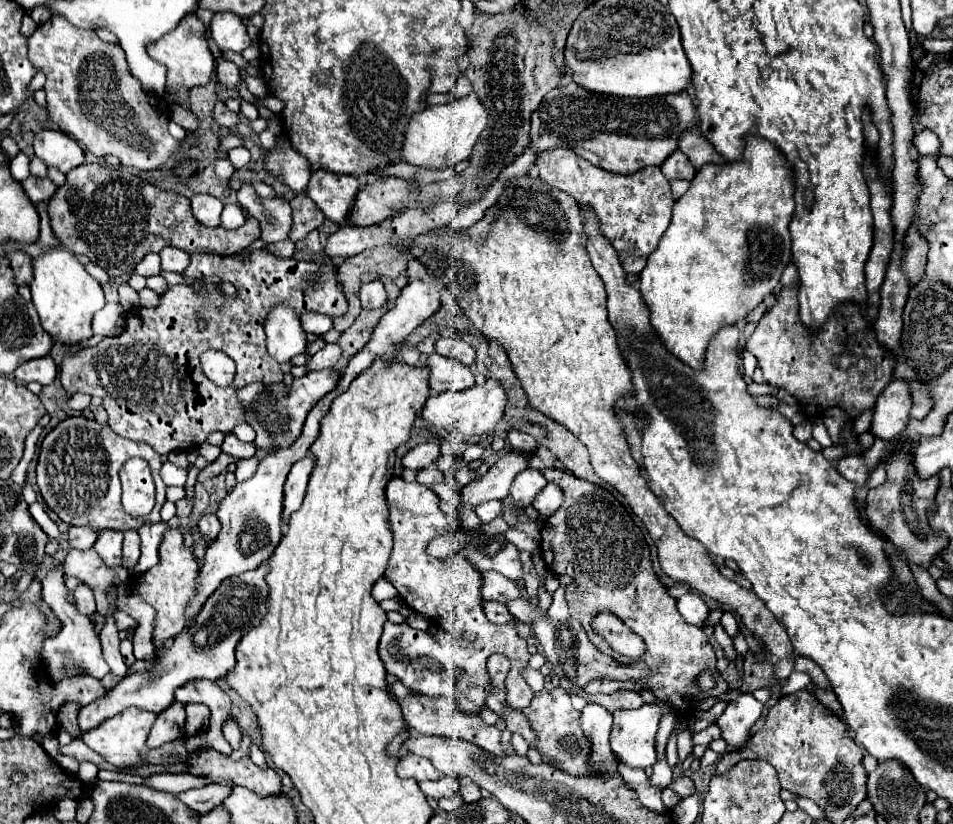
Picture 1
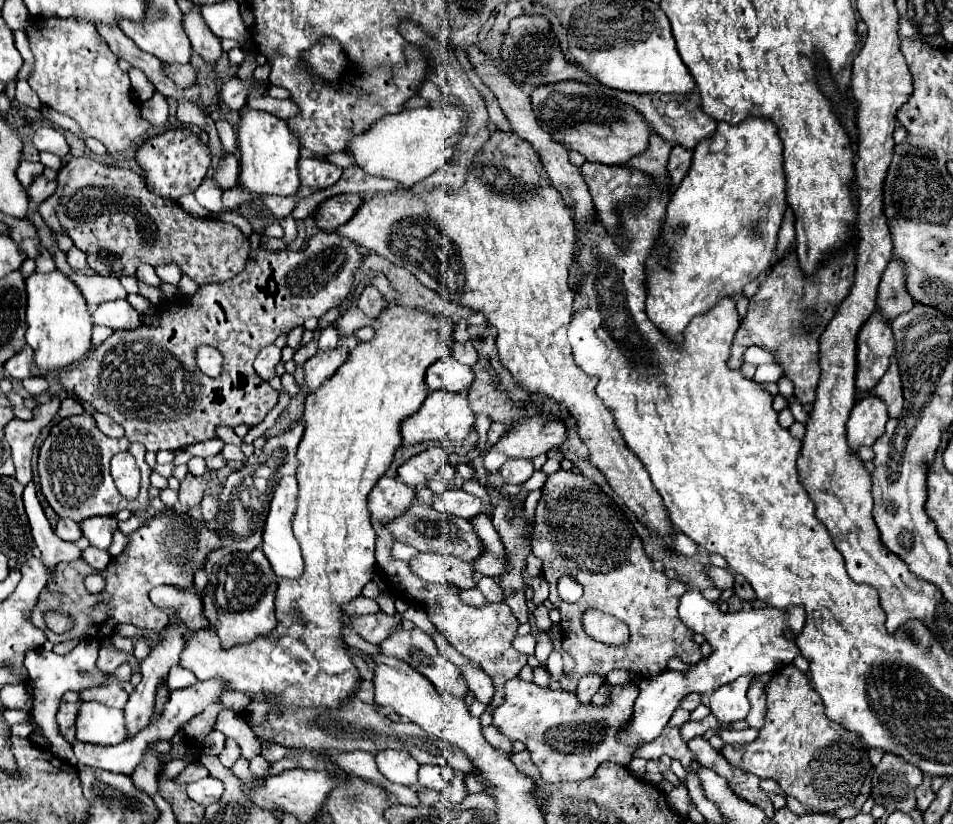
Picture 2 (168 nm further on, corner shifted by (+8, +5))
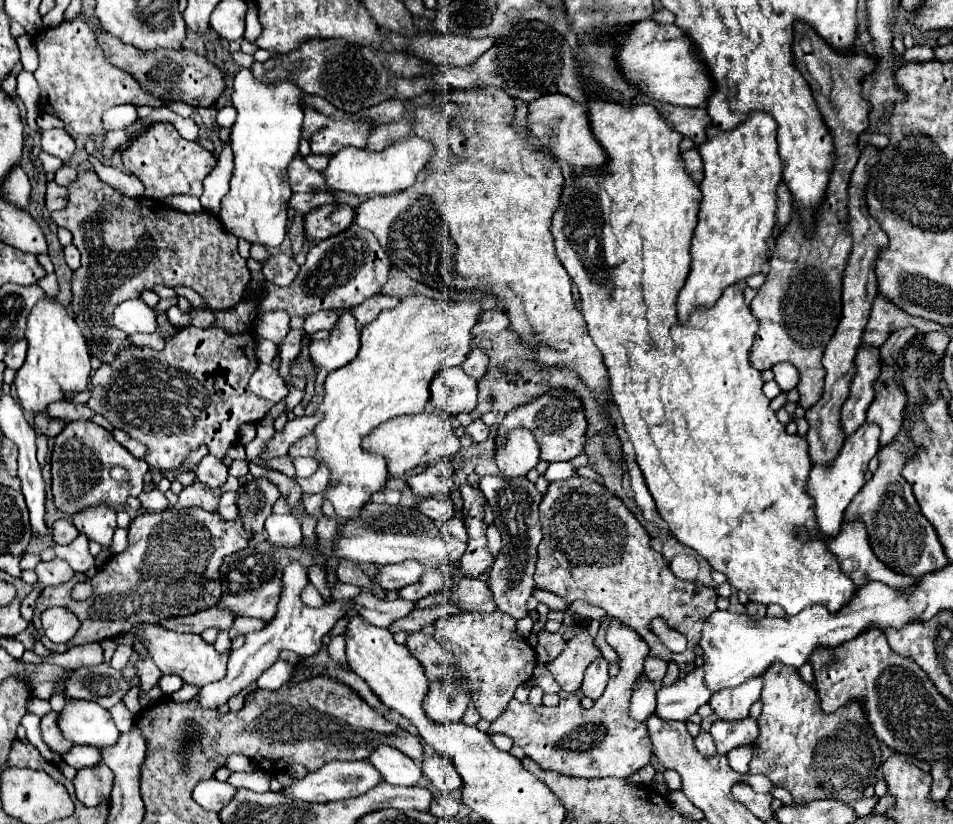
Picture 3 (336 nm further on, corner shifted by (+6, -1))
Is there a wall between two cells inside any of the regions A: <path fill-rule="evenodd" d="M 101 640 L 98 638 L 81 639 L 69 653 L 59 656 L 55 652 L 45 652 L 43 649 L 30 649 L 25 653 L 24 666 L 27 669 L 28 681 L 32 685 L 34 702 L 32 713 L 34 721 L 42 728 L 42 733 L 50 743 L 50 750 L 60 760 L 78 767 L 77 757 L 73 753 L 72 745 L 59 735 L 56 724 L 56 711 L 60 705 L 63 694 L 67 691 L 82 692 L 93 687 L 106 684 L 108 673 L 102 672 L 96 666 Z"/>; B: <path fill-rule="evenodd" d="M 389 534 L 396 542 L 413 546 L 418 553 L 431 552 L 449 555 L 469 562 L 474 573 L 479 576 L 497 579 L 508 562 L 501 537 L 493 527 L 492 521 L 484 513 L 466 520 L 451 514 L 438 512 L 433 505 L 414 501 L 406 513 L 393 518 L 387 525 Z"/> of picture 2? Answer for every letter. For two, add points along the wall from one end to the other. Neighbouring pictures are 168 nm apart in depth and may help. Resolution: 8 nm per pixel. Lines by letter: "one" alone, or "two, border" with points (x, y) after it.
A: one
B: two, border (470, 520), (472, 529), (476, 533), (482, 547), (480, 554), (470, 563)

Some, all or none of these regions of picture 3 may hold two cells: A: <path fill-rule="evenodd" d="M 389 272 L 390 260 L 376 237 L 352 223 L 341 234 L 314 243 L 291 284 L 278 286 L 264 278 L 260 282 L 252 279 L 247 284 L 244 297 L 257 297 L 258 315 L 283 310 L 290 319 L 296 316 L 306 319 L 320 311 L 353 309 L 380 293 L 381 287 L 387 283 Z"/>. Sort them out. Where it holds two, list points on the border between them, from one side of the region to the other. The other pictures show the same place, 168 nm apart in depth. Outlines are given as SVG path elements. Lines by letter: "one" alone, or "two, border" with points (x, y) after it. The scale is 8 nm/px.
A: one

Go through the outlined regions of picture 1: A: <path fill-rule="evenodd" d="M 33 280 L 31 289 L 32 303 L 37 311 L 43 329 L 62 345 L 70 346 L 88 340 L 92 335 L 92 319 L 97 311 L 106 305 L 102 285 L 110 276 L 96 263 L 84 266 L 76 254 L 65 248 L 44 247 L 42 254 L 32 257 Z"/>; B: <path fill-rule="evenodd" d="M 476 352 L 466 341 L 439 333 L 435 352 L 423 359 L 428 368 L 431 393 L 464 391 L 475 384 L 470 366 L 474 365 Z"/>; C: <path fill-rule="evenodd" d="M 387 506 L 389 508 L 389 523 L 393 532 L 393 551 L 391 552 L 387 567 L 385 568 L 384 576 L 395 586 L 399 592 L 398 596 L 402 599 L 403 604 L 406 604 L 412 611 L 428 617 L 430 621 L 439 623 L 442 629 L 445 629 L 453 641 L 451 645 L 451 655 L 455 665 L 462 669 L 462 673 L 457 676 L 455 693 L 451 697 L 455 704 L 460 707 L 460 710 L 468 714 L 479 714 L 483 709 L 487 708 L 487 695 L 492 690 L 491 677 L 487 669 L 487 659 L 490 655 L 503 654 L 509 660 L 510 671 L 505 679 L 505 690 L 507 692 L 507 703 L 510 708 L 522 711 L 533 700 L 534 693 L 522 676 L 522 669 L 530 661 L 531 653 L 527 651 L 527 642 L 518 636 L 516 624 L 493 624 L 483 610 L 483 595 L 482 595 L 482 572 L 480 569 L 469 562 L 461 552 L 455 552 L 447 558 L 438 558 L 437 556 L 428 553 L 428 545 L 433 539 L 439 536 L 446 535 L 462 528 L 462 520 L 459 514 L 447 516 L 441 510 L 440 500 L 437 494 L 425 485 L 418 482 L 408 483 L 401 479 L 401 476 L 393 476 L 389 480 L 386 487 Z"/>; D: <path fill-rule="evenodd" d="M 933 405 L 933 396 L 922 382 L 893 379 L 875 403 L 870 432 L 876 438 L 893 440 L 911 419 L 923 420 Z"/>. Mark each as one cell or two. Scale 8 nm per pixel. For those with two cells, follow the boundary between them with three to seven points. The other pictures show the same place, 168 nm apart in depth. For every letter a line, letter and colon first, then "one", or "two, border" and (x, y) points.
A: two, border (85, 266), (84, 268), (101, 285)
B: two, border (435, 352), (456, 358), (469, 366)
C: one
D: two, border (910, 382), (912, 407), (909, 415), (912, 418)

